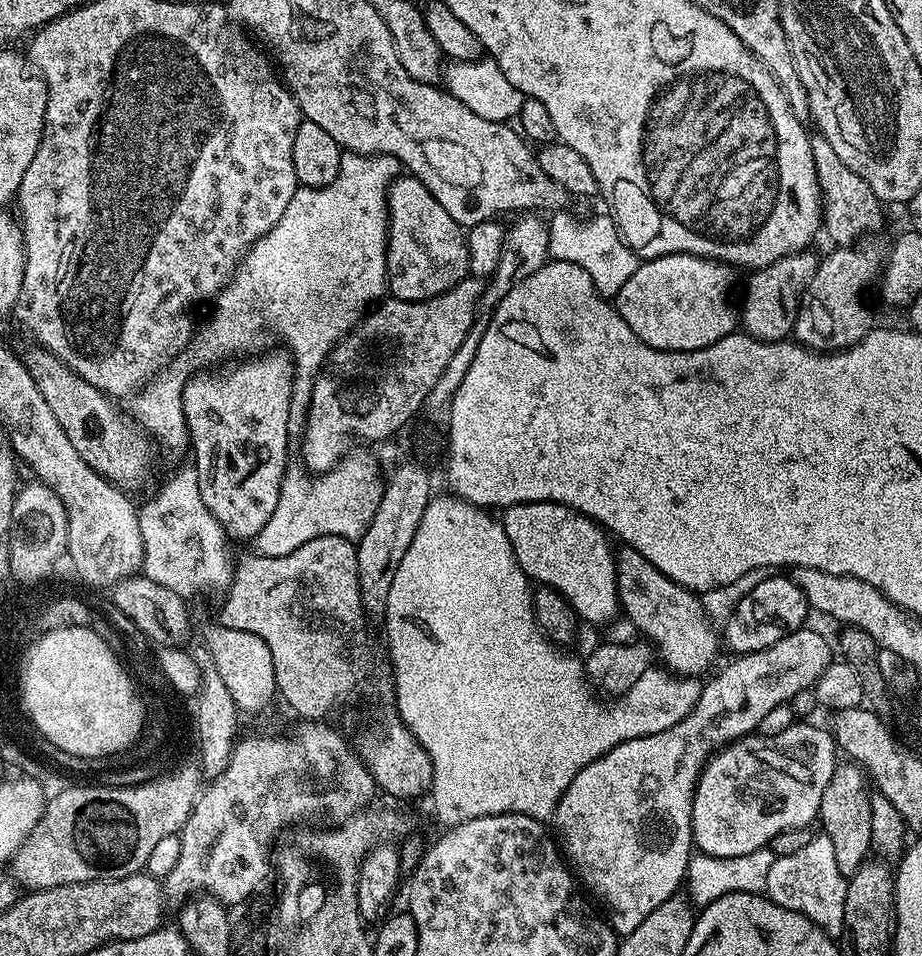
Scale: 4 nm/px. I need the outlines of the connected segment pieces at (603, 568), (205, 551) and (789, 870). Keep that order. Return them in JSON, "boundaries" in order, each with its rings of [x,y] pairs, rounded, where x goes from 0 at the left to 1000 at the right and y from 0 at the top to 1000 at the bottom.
{"boundaries":[[[[589,523],[574,527],[554,527],[552,531],[546,532],[544,547],[549,554],[549,563],[553,563],[557,584],[562,592],[566,592],[574,608],[582,607],[582,612],[599,615],[611,621],[632,652],[634,649],[638,653],[659,653],[667,646],[668,640],[670,644],[672,627],[668,620],[666,573],[665,570],[659,570],[661,562],[646,545],[612,527],[598,527],[595,523]]],[[[209,486],[195,491],[174,513],[174,515],[151,532],[151,554],[154,556],[156,573],[155,599],[176,613],[198,623],[204,619],[242,616],[251,608],[252,594],[244,570],[247,569],[243,552],[228,538],[215,512],[215,496]]],[[[893,872],[882,873],[861,893],[843,895],[835,914],[831,918],[831,936],[833,940],[852,952],[861,952],[879,964],[883,964],[897,979],[914,980],[915,957],[918,956],[918,931],[920,922],[909,910],[909,901],[905,894],[905,885],[900,877]]]]}

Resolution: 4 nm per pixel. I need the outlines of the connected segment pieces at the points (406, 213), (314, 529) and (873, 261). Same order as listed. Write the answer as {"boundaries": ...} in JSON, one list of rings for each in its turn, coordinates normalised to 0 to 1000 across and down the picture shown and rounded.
{"boundaries":[[[[446,182],[431,184],[424,195],[421,196],[421,265],[419,266],[419,282],[421,283],[420,304],[431,314],[465,314],[472,310],[479,309],[480,305],[487,305],[499,293],[509,288],[508,248],[504,240],[500,238],[497,232],[492,232],[492,228],[488,228],[488,224],[484,224],[484,220],[479,220],[479,211],[475,211],[475,207],[471,207],[466,203],[466,199],[462,199],[462,195],[458,195],[458,190]]],[[[390,467],[379,472],[364,488],[350,496],[337,498],[320,492],[308,495],[308,506],[304,509],[304,520],[297,538],[293,538],[293,546],[284,550],[280,562],[281,581],[309,582],[323,575],[323,571],[328,571],[333,565],[339,565],[346,561],[370,561],[383,567],[390,566],[393,559],[397,559],[406,542],[406,533],[410,533],[410,525],[414,521],[419,505],[418,499],[415,497],[412,499],[412,485],[408,482],[407,475],[398,473],[395,469],[398,468]]],[[[911,257],[902,262],[907,264],[890,271],[883,291],[879,291],[868,314],[861,344],[862,359],[871,360],[883,368],[913,368],[918,364],[925,364],[938,349],[946,346],[948,336],[933,309],[945,295],[946,288],[949,285],[951,288],[957,268],[946,259],[933,258],[937,257]]]]}

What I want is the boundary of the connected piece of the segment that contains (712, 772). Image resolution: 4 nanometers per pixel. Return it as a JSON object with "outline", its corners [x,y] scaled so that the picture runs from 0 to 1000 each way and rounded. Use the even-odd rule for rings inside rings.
{"outline":[[[864,755],[857,758],[848,768],[843,770],[825,770],[823,768],[812,768],[806,774],[797,774],[786,782],[781,783],[764,800],[764,805],[759,810],[759,817],[755,819],[755,829],[751,840],[751,882],[762,894],[778,895],[779,897],[796,897],[800,893],[813,893],[813,889],[832,887],[836,884],[837,878],[844,872],[855,870],[859,866],[876,866],[877,863],[888,855],[889,840],[892,839],[892,826],[896,826],[896,818],[905,810],[909,798],[909,783],[901,765],[884,762],[881,755]]]}

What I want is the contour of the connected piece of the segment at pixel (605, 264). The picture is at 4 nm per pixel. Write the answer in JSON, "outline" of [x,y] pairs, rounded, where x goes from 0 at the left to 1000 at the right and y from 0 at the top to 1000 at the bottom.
{"outline":[[[616,222],[601,223],[599,230],[593,231],[594,267],[599,272],[623,274],[623,278],[631,278],[631,282],[636,282],[640,287],[651,310],[667,312],[675,303],[675,299],[683,293],[683,287],[688,287],[688,282],[694,279],[696,272],[695,269],[691,268],[689,262],[682,259],[676,249],[672,248],[672,242],[668,238],[668,231],[664,229],[663,225],[654,225],[646,226],[643,230],[628,230],[627,227],[619,226]]]}

